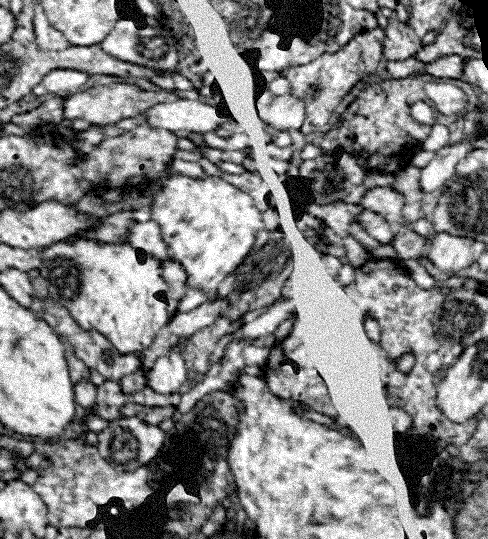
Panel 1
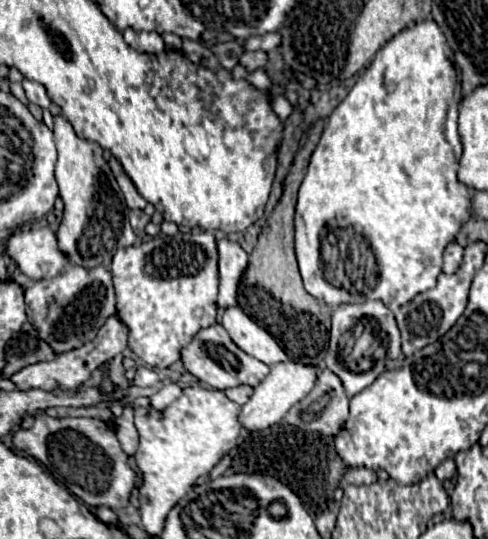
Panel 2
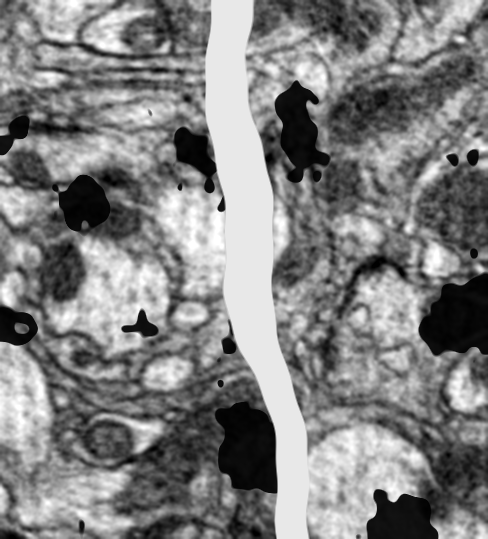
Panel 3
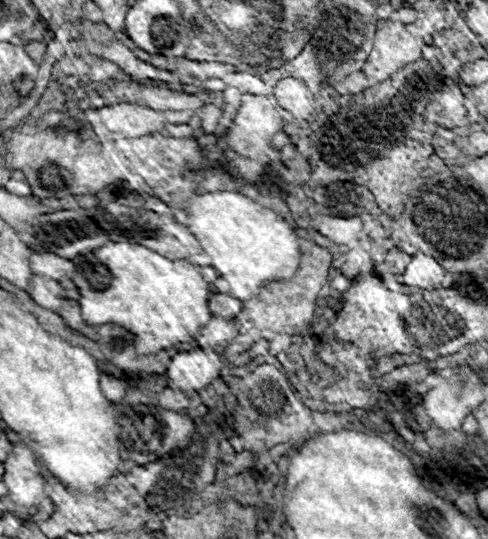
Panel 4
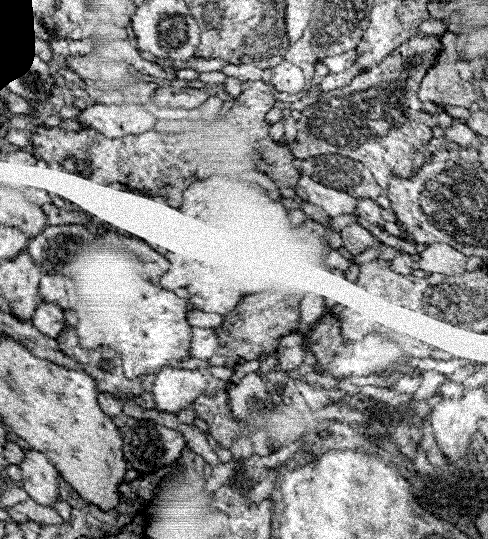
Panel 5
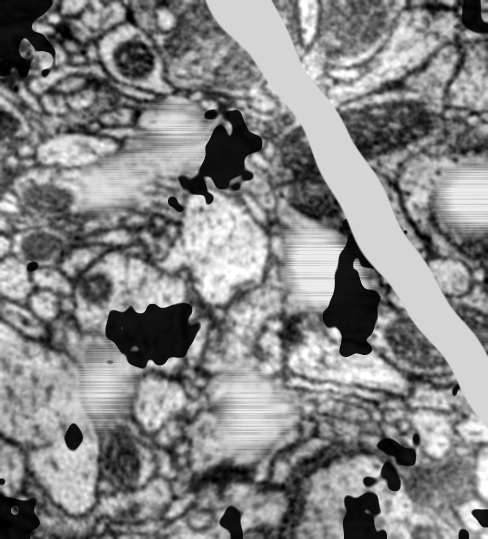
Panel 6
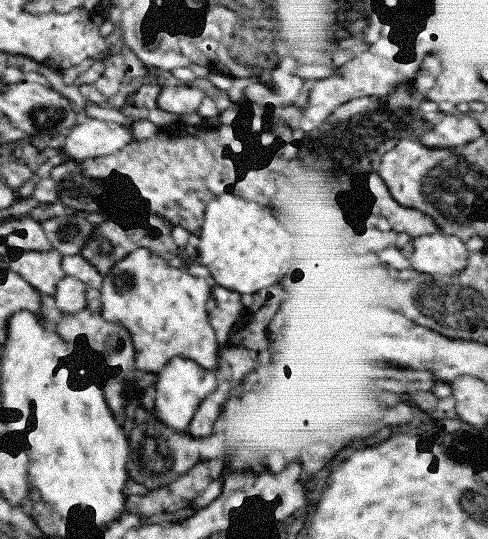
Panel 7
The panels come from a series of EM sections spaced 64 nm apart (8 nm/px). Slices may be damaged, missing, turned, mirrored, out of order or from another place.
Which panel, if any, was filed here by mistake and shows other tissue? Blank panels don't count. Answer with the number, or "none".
2

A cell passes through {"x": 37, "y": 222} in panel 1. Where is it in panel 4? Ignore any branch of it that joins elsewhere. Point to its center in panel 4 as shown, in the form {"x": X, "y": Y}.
{"x": 20, "y": 214}

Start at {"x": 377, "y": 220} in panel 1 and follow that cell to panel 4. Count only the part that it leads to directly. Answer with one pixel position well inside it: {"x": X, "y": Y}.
{"x": 349, "y": 231}

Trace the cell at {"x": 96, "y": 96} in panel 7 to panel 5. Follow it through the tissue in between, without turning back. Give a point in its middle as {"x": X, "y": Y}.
{"x": 88, "y": 69}

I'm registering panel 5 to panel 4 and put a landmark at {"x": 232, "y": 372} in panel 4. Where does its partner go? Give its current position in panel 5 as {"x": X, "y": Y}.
{"x": 215, "y": 385}

